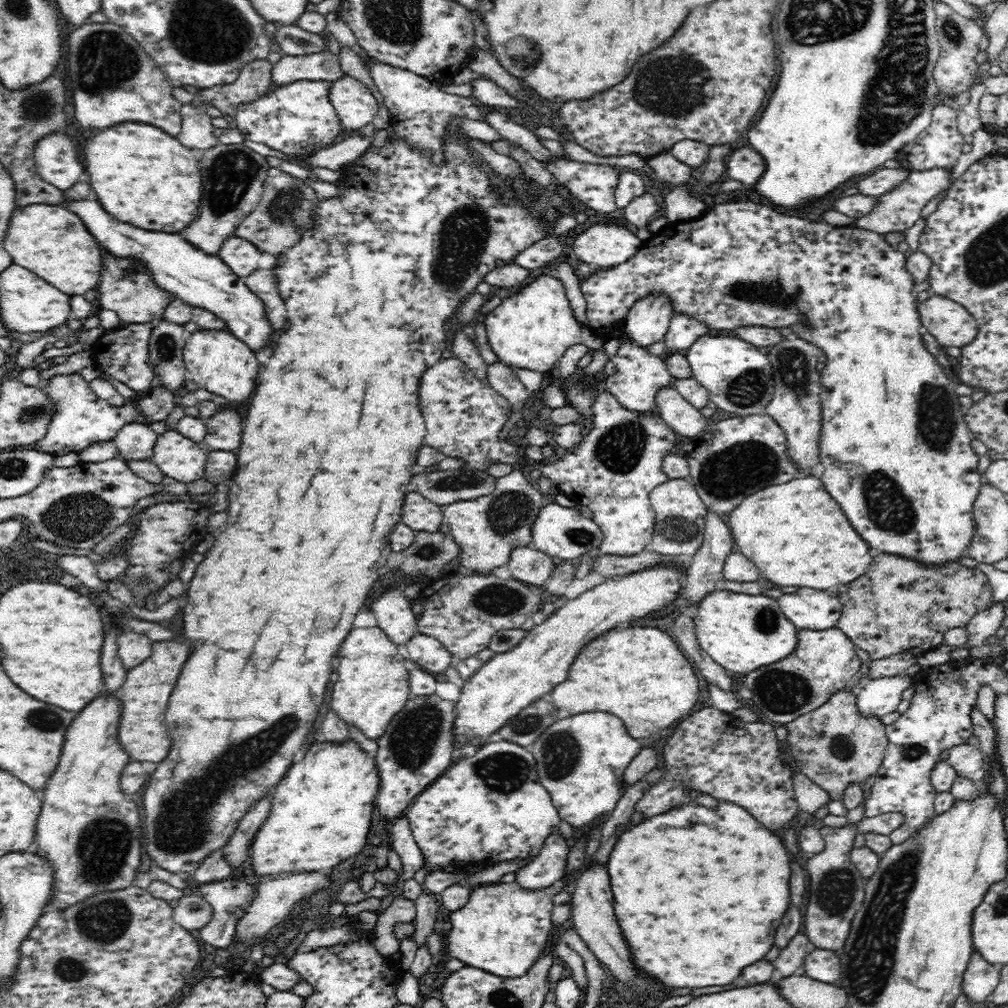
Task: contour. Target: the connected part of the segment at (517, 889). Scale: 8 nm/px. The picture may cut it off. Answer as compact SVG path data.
M658 766L650 770L642 780L628 785L625 794L612 811L612 816L605 820L605 824L600 828L599 847L596 852L588 860L584 860L576 870L572 870L552 886L540 890L528 890L514 881L490 883L472 889L469 901L460 910L451 911L449 914L452 929L446 934L447 957L460 960L466 967L474 967L506 979L524 976L543 955L545 946L550 940L550 931L553 928L552 896L560 891L572 894L575 891L576 879L586 869L596 865L604 866L608 862L608 856L618 838L618 834L614 834L618 825L631 822L634 806L662 779L663 768Z

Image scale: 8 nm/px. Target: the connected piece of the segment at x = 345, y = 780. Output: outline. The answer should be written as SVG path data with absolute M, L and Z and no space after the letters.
M353 741L336 745L323 742L309 746L310 750L302 762L294 764L284 780L274 790L272 810L268 820L256 832L250 846L250 864L253 874L280 874L280 872L314 872L324 868L334 868L348 858L356 856L368 840L372 810L376 806L374 798L378 791L378 769L372 757L358 748Z

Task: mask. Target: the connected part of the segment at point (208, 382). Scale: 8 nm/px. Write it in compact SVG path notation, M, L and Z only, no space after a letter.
M206 330L187 336L184 345L183 359L188 378L199 384L200 388L222 396L231 404L248 400L256 386L256 376L260 364L256 360L255 351L232 333L223 330Z

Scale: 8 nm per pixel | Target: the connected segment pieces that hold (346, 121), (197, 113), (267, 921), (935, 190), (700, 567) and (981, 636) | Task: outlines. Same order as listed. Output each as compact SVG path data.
M343 74L329 84L328 91L329 100L344 128L361 129L373 122L373 118L380 111L370 89L352 76Z
M201 105L181 106L181 130L176 138L189 149L208 150L220 144L218 136L212 132L215 127Z
M327 871L314 872L314 874L294 874L294 876L288 876L288 878L280 878L280 880L274 880L273 878L265 884L257 885L257 895L237 926L235 934L237 940L262 936L270 928L280 924L302 900L308 900L312 894L317 894L330 885L330 872Z
M934 168L928 171L913 171L908 180L899 184L894 190L879 196L879 203L870 214L856 219L854 226L870 232L885 235L888 232L903 232L912 228L912 225L920 219L920 211L932 198L942 194L949 188L952 182L952 169Z
M708 511L703 542L686 568L686 588L682 593L689 606L698 606L708 593L717 590L716 582L723 579L724 562L734 543L725 518Z
M1005 601L993 602L986 610L976 614L965 629L969 632L968 650L972 647L982 647L984 640L992 636L1002 626L1005 617Z

